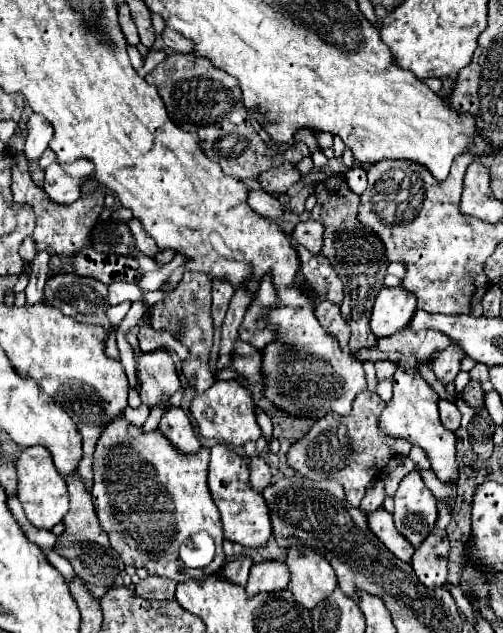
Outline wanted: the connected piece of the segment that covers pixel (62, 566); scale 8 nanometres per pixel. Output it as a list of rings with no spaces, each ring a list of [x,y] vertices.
[[[53,550],[47,552],[47,560],[49,560],[49,564],[51,564],[51,566],[65,578],[65,582],[71,584],[71,576],[75,574],[73,568],[71,568],[71,564],[69,564],[67,560],[63,560],[63,558],[61,558],[57,552],[53,552]]]

